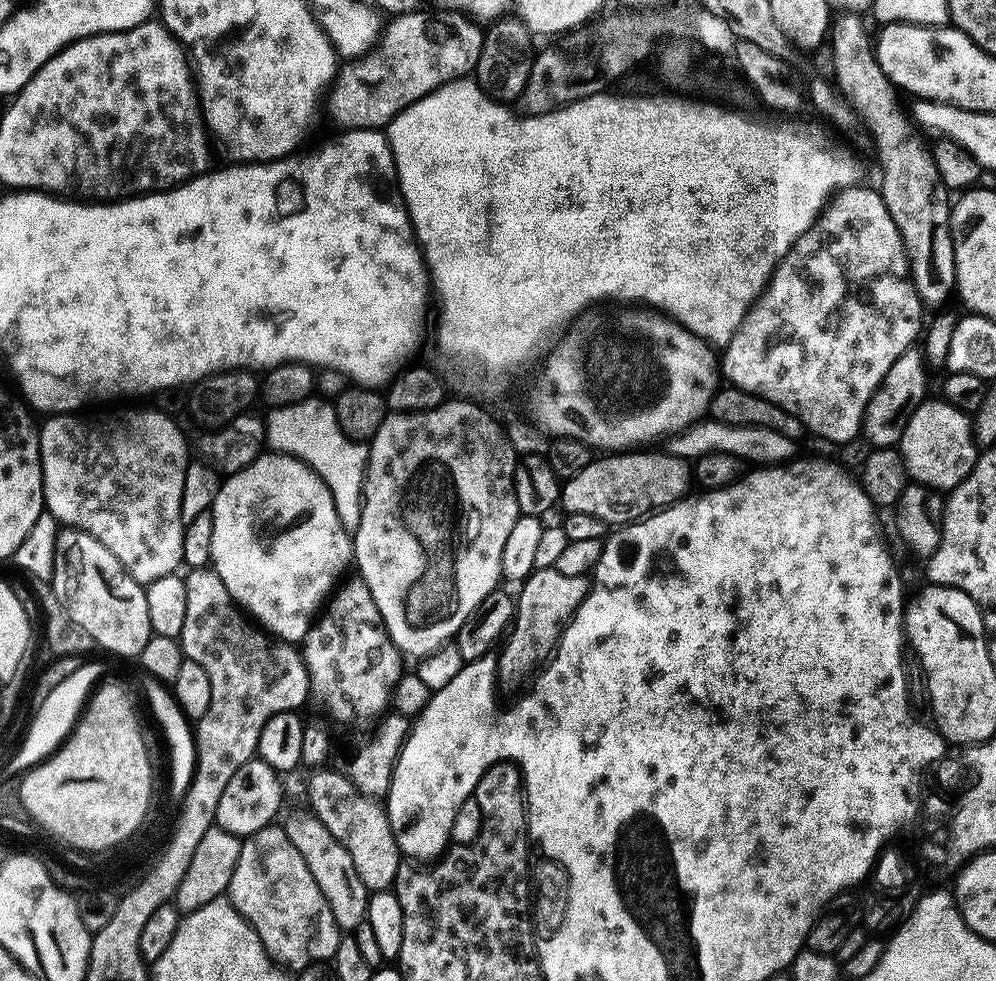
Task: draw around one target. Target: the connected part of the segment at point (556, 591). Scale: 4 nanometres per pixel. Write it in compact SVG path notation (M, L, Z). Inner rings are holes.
M537 568L518 592L518 603L514 608L514 623L499 649L496 660L496 678L501 689L516 692L524 683L537 675L538 669L555 653L557 645L569 627L570 621L588 597L588 576L562 574L557 568ZM544 660L544 661L543 661ZM542 663L540 666L539 664ZM537 667L537 668L536 668Z

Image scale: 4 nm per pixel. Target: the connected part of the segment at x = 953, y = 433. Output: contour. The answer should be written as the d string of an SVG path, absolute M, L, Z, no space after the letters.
M942 398L925 399L924 403L918 405L912 417L906 422L906 430L900 439L898 451L904 460L905 470L915 483L925 484L933 490L957 488L971 474L972 468L976 464L978 445L974 439L973 421L970 419L969 413L958 411Z

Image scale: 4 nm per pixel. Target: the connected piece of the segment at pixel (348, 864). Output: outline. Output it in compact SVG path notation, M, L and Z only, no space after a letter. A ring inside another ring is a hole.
M314 814L307 815L283 821L283 830L290 842L294 842L298 854L302 854L302 862L306 862L310 874L314 874L314 882L318 882L318 890L322 890L336 925L342 930L355 930L368 915L368 887L362 878L358 878L358 870L354 870L354 858L350 858L346 846L342 846L335 831Z

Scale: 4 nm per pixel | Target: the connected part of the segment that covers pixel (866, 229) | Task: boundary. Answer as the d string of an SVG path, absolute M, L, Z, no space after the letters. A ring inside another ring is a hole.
M849 186L839 189L829 199L824 206L824 211L816 217L816 221L794 241L791 250L780 259L772 271L772 278L768 282L768 287L760 293L755 304L748 309L744 315L744 321L740 324L740 329L732 336L732 341L727 344L722 352L722 370L728 374L729 385L735 386L742 392L752 392L755 396L766 398L782 410L794 414L804 423L805 429L816 436L821 436L824 440L833 440L836 446L842 446L847 440L852 440L855 436L861 435L864 423L864 411L882 378L886 378L886 370L898 362L898 358L906 349L913 347L921 335L920 328L920 295L916 293L916 287L912 284L912 277L908 266L908 252L904 249L904 239L892 215L884 197L880 195L875 187L856 188Z

